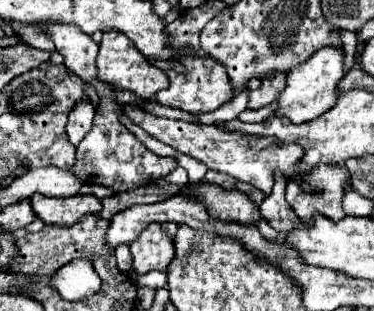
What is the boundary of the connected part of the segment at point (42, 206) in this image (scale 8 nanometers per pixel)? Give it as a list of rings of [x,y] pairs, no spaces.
[[[43,194],[31,196],[31,206],[35,214],[45,220],[47,224],[65,224],[71,226],[85,214],[93,214],[101,210],[101,202],[89,194],[89,204],[75,204],[81,196],[69,196],[69,198],[49,198]]]

